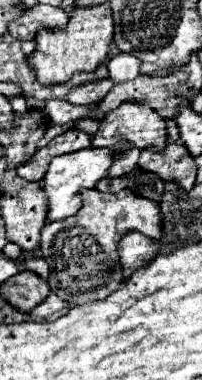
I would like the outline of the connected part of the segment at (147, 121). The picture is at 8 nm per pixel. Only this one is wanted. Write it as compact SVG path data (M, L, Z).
M125 101L125 105L109 111L99 127L99 135L115 137L117 141L123 137L139 149L153 145L159 151L167 141L165 121L155 109L137 101Z

